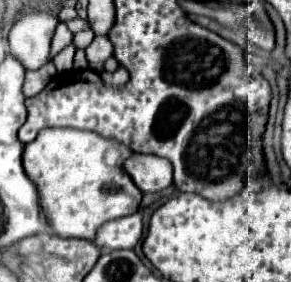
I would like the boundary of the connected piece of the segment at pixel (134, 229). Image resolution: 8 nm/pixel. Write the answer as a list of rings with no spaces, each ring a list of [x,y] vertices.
[[[134,213],[122,219],[114,219],[98,231],[98,239],[94,241],[102,251],[114,251],[114,249],[134,249],[136,243],[142,239],[144,223],[142,215]]]

